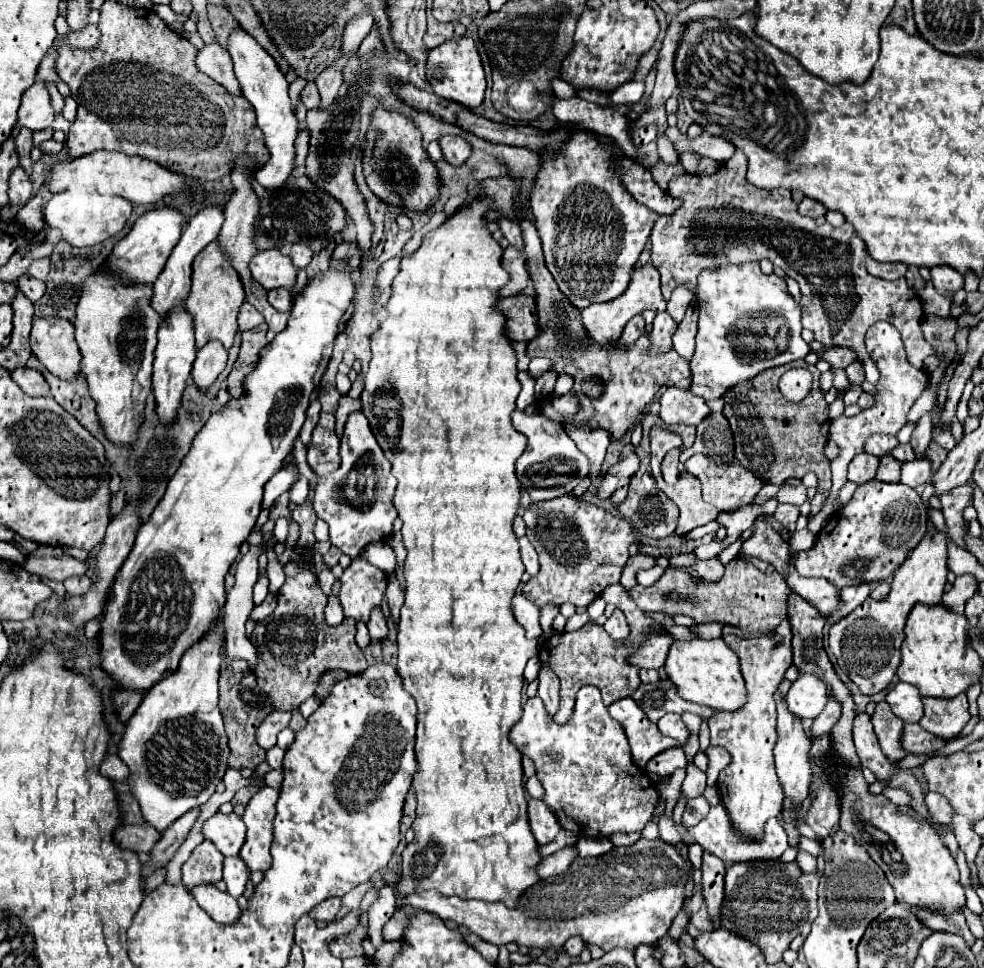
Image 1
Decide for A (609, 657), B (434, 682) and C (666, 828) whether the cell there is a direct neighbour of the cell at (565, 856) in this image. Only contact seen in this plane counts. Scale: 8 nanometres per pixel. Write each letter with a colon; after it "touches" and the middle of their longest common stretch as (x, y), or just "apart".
A: apart
B: touches (534, 869)
C: apart

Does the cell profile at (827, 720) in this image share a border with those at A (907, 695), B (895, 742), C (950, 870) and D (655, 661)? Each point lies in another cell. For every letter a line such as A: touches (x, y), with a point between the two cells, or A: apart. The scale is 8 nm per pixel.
A: apart
B: apart
C: touches (819, 735)
D: apart

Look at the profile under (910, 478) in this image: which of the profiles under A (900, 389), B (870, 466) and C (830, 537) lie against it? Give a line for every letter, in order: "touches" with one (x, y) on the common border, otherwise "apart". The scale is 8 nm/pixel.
A: apart
B: apart
C: touches (906, 484)

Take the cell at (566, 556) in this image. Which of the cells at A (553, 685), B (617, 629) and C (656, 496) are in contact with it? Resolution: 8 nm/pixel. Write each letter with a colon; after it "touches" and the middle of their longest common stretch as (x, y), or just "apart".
A: apart
B: apart
C: touches (628, 521)

